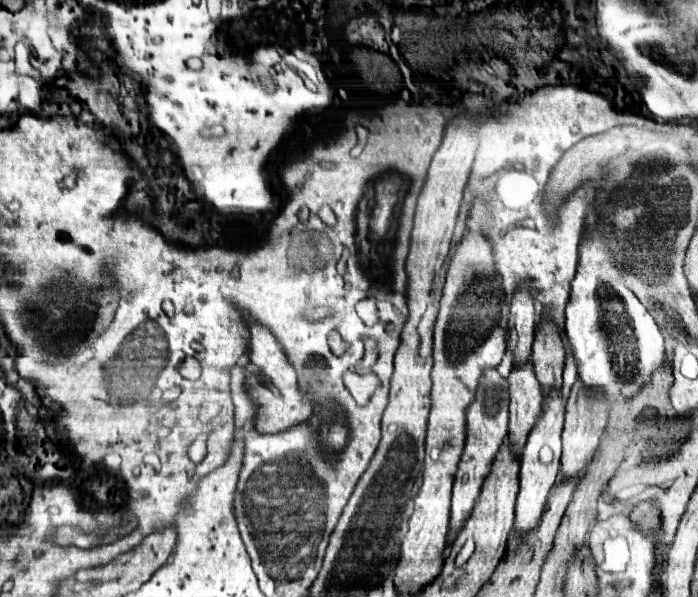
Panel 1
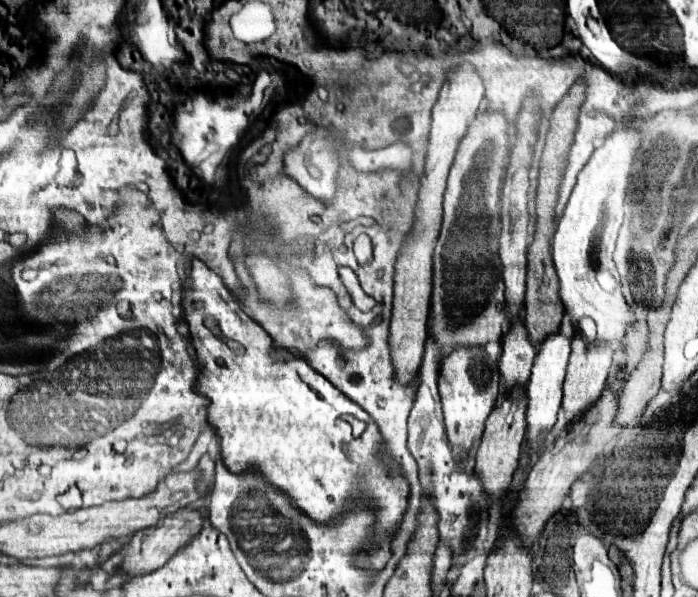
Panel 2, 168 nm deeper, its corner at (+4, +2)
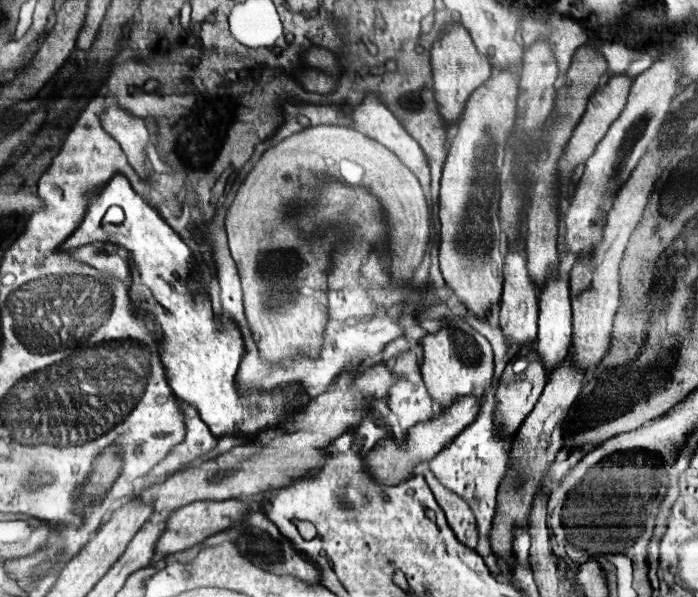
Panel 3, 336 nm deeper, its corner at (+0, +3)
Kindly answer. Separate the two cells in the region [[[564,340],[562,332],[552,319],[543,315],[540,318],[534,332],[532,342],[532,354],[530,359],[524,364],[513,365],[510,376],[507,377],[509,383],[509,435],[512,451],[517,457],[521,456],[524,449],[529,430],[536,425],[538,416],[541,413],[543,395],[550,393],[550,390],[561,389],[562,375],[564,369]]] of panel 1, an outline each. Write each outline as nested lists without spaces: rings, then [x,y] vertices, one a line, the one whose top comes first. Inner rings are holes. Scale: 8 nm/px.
[[[543,315],[534,332],[530,355],[534,375],[540,382],[543,395],[550,393],[550,390],[561,389],[564,354],[567,353],[560,327],[547,315]]]
[[[531,359],[521,365],[513,365],[512,372],[507,377],[509,383],[509,435],[512,451],[517,457],[521,456],[524,449],[529,430],[536,425],[538,416],[541,413],[543,390],[540,382],[534,375]]]

